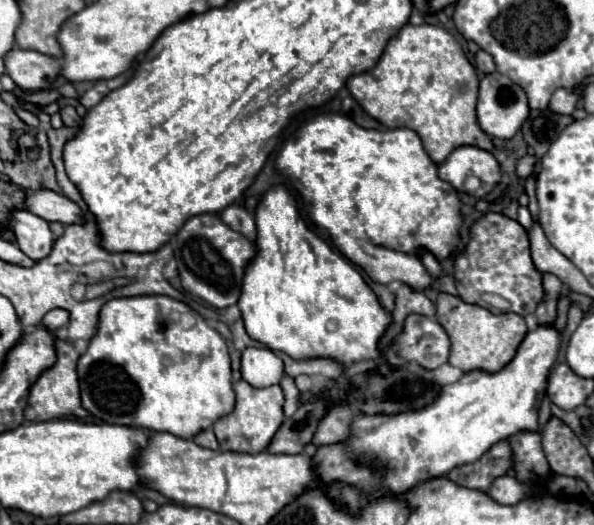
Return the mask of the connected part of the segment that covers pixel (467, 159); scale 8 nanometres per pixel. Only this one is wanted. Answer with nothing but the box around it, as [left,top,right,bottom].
[439,146,501,198]

